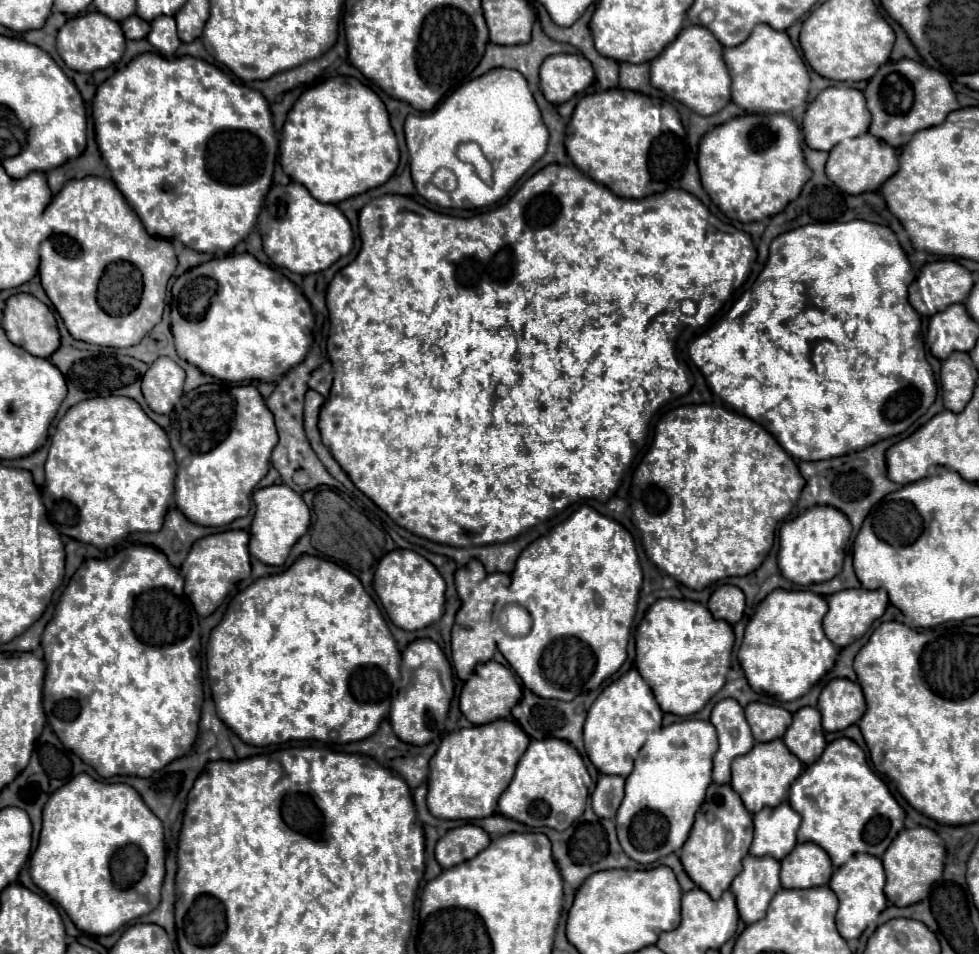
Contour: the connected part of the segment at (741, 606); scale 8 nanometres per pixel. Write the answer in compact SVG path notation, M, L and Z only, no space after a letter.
M720 585L708 601L708 609L716 619L724 619L730 625L742 619L746 607L745 596L736 585Z

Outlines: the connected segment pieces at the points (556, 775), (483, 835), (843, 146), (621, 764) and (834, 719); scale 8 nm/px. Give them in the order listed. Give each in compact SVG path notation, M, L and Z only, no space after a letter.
M555 737L530 741L526 753L516 765L512 783L498 799L498 811L528 827L552 827L564 831L584 813L590 785L592 779L588 769L570 743Z
M466 823L448 831L438 841L436 859L444 869L448 869L476 857L484 847L488 847L488 843L490 843L490 837L482 827Z
M864 133L860 137L844 139L840 141L832 151L826 161L826 175L828 179L844 193L848 195L858 195L866 191L876 191L880 185L892 177L898 171L898 157L896 149L884 143L882 139L876 139L870 133Z
M632 667L626 675L608 685L588 709L588 717L584 723L586 753L598 771L626 777L632 771L640 747L644 745L642 735L650 729L658 729L660 725L662 709L658 707L648 683Z
M832 679L820 693L818 709L822 713L824 731L842 731L864 715L866 701L858 683Z

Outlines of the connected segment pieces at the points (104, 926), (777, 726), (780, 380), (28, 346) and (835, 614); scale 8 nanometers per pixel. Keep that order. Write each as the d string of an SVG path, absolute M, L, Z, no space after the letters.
M88 773L72 777L44 805L42 833L30 859L32 881L88 935L110 935L160 903L164 829L126 783L102 783Z
M754 701L746 705L746 721L756 741L772 741L784 735L792 721L792 715L778 705Z
M856 219L848 222L818 222L786 231L772 241L768 263L754 281L752 289L744 292L722 321L714 323L710 329L706 329L700 337L692 341L690 357L704 373L712 393L716 393L730 409L754 419L766 431L770 431L784 447L784 451L788 451L794 459L820 461L846 455L848 451L860 451L886 437L906 431L920 415L928 411L938 393L941 361L930 353L929 347L922 339L920 315L908 303L908 285L912 281L914 271L890 227Z
M28 293L12 295L6 301L4 317L2 317L2 329L6 331L6 337L14 345L26 349L28 353L32 353L36 357L50 357L60 345L60 333L56 327L54 313L42 301L38 301L34 295L28 295Z
M844 589L844 591L838 591L838 593L828 597L828 607L830 609L828 609L828 613L822 621L824 633L836 647L846 647L852 641L860 639L872 627L872 623L878 617L882 617L882 613L886 611L886 605L888 605L888 593L884 589L876 589L876 591Z

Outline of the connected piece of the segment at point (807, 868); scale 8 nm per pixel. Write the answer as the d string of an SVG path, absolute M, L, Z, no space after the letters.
M798 843L784 859L780 881L786 889L808 889L826 885L832 875L828 853L816 843Z

